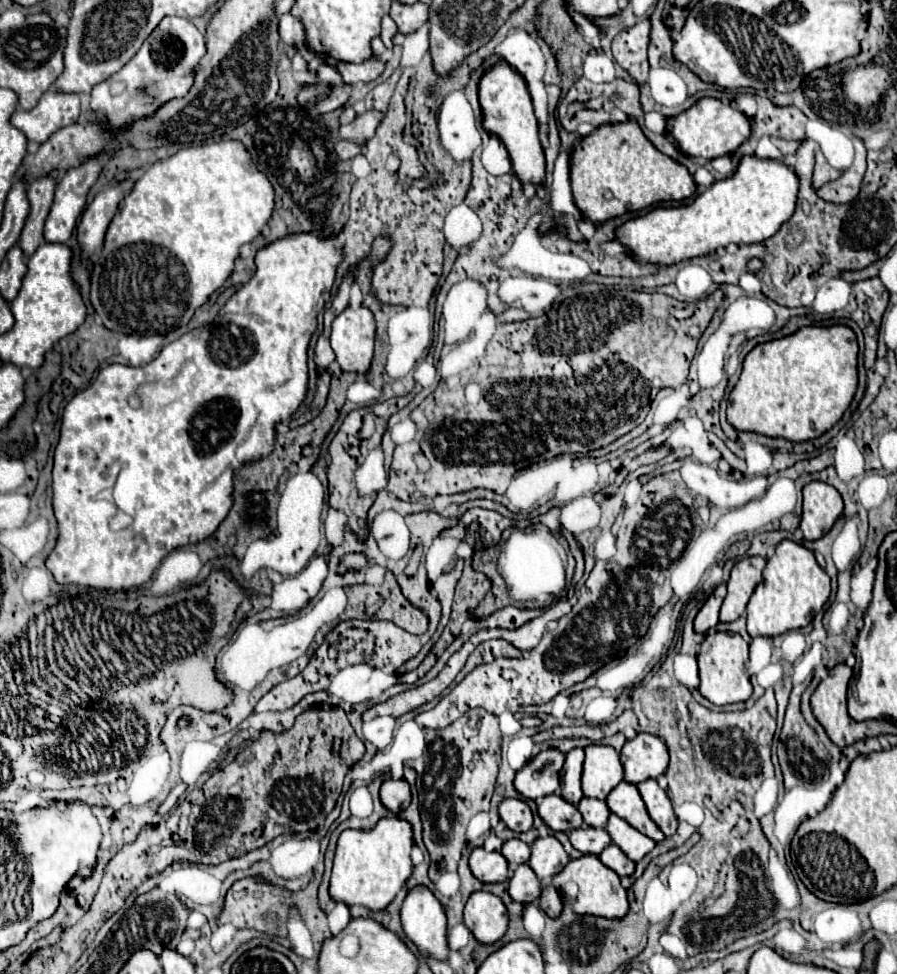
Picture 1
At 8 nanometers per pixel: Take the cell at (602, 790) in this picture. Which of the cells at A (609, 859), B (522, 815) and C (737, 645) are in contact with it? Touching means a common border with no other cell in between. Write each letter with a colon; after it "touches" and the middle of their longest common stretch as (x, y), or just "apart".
A: apart
B: apart
C: apart

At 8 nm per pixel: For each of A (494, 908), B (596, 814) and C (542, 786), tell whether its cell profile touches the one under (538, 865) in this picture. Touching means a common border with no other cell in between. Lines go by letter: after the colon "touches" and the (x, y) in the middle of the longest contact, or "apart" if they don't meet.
A: apart
B: apart
C: apart

